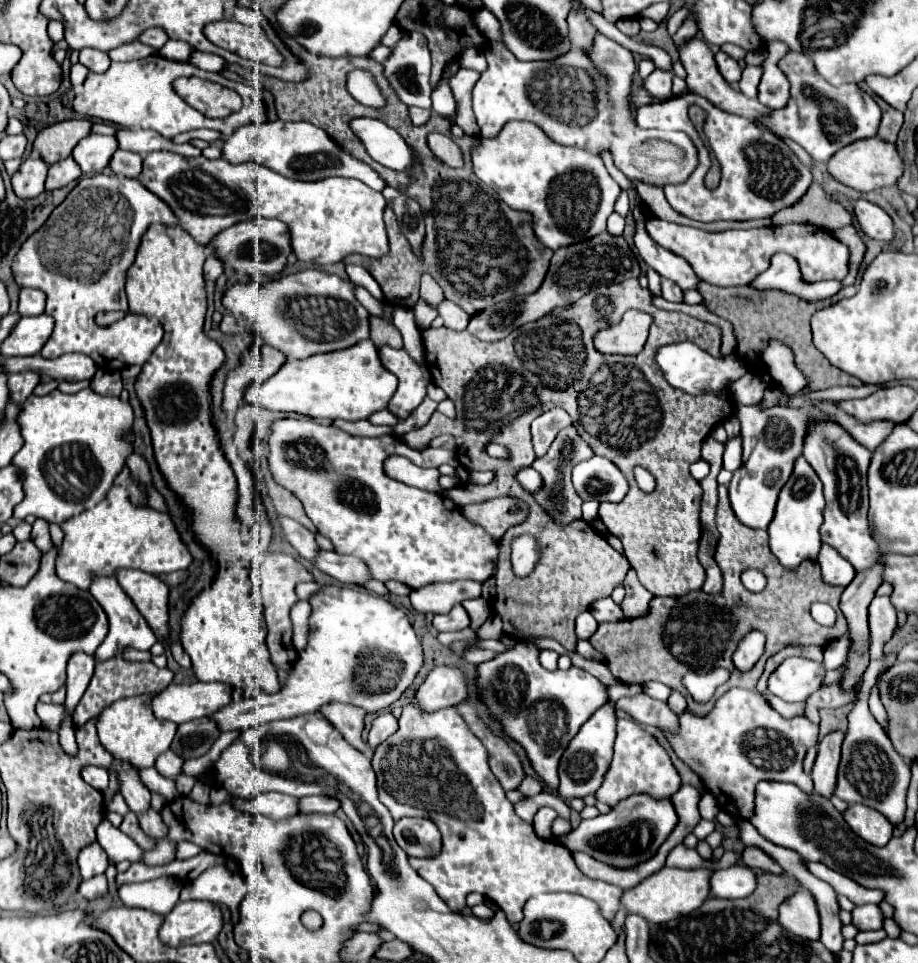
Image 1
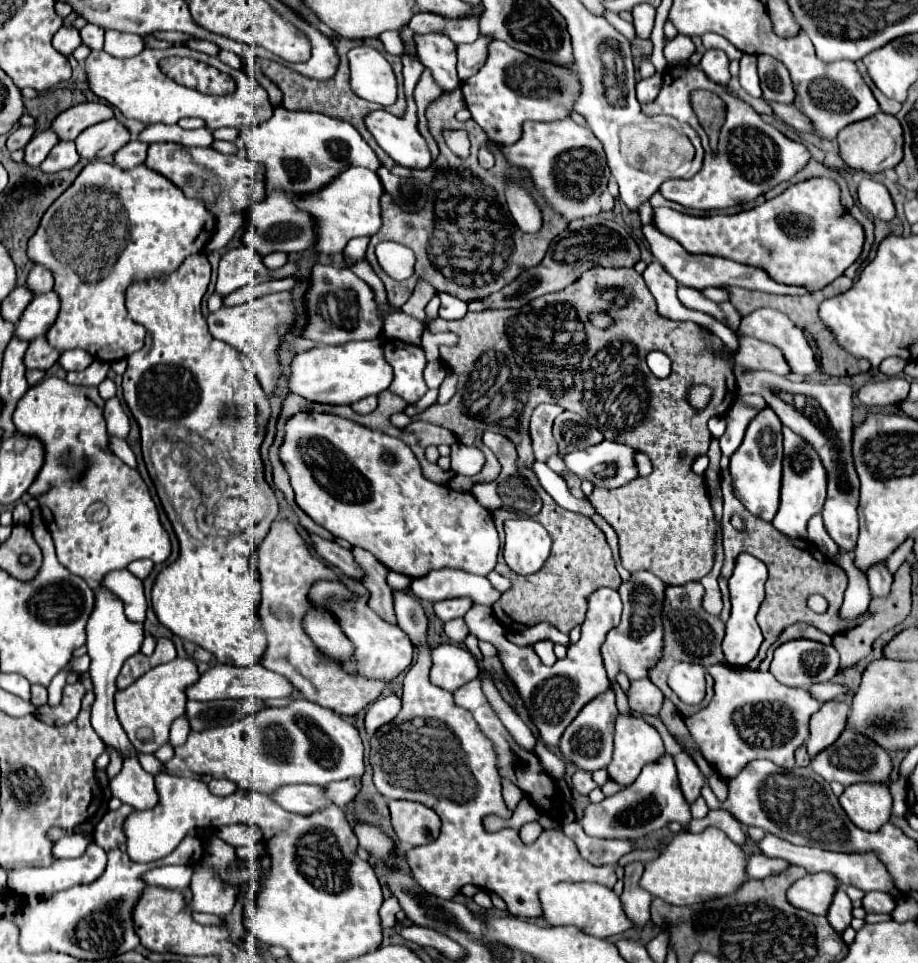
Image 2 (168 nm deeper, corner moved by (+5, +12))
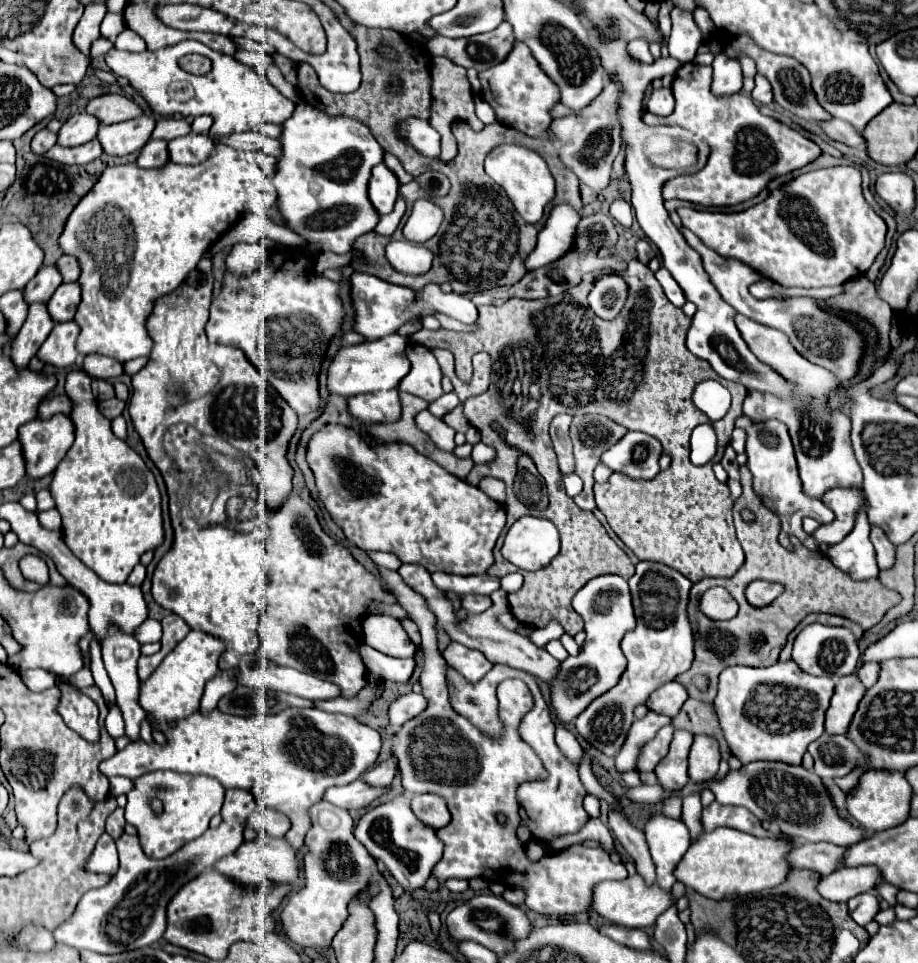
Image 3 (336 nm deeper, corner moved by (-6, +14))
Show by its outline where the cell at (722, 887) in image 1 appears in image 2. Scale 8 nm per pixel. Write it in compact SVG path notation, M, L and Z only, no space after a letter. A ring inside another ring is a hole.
M751 854L747 860L747 876L749 878L767 878L773 876L777 872L783 872L785 868L789 868L791 864L787 860L775 860L763 854Z

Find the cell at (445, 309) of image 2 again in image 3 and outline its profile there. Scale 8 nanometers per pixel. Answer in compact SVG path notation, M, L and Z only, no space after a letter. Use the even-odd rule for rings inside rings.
M354 272L350 276L350 296L352 296L352 304L354 304L352 330L356 334L364 336L366 340L380 340L388 334L394 334L408 320L420 320L422 316L428 316L434 310L442 312L446 316L452 316L464 324L474 324L476 314L478 314L472 300L468 300L466 296L454 294L454 292L444 294L438 284L428 284L424 290L414 292L404 286L396 286L386 280L380 280L368 272Z

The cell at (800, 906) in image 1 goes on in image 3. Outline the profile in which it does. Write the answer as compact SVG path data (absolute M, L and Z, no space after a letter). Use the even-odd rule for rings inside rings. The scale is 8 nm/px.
M858 866L858 868L838 868L828 876L822 876L816 890L822 898L830 902L848 902L852 896L860 892L874 890L880 880L880 872L874 866Z

